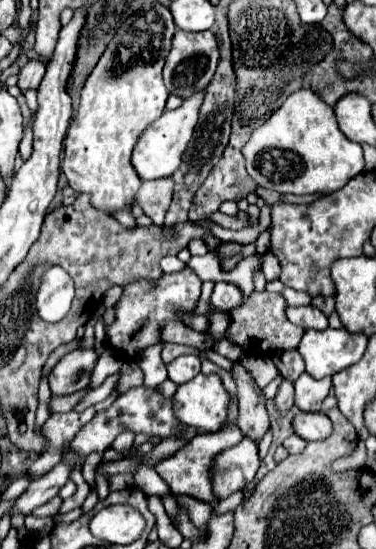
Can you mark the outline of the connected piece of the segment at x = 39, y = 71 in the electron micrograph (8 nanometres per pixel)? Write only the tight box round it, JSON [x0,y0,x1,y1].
[19,60,45,94]

